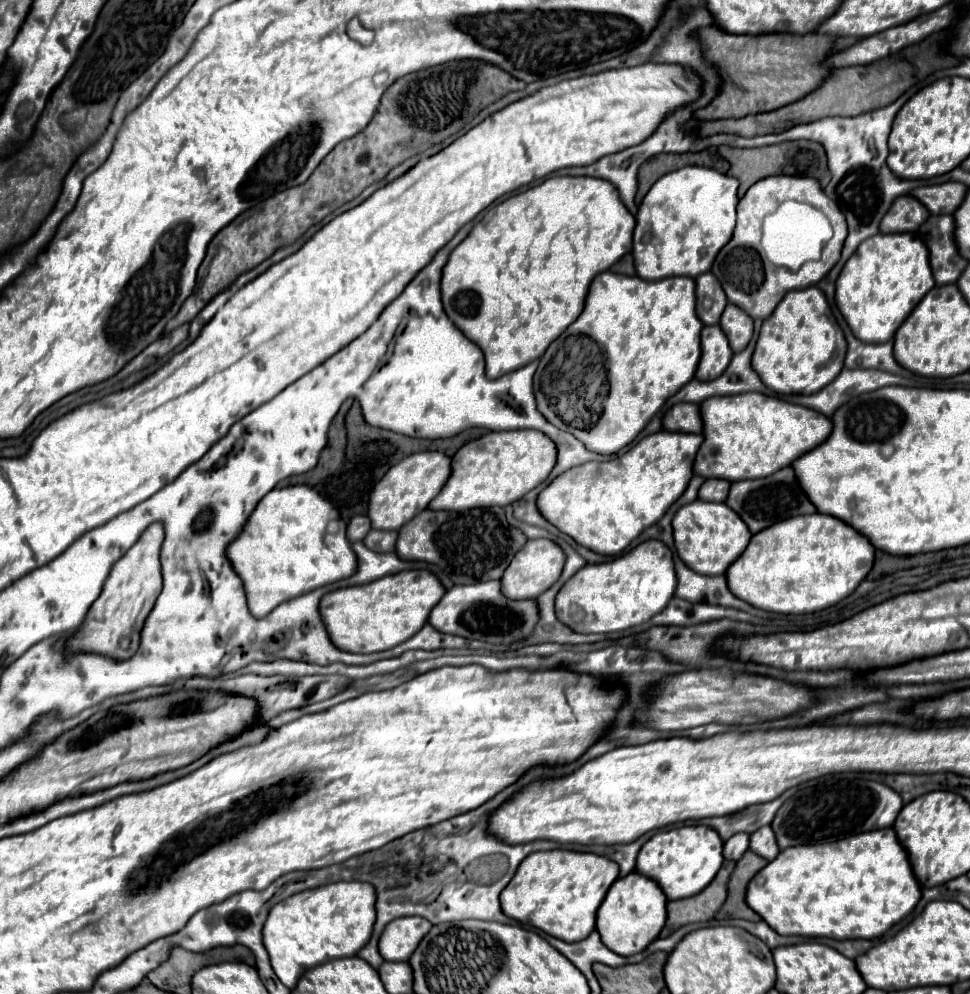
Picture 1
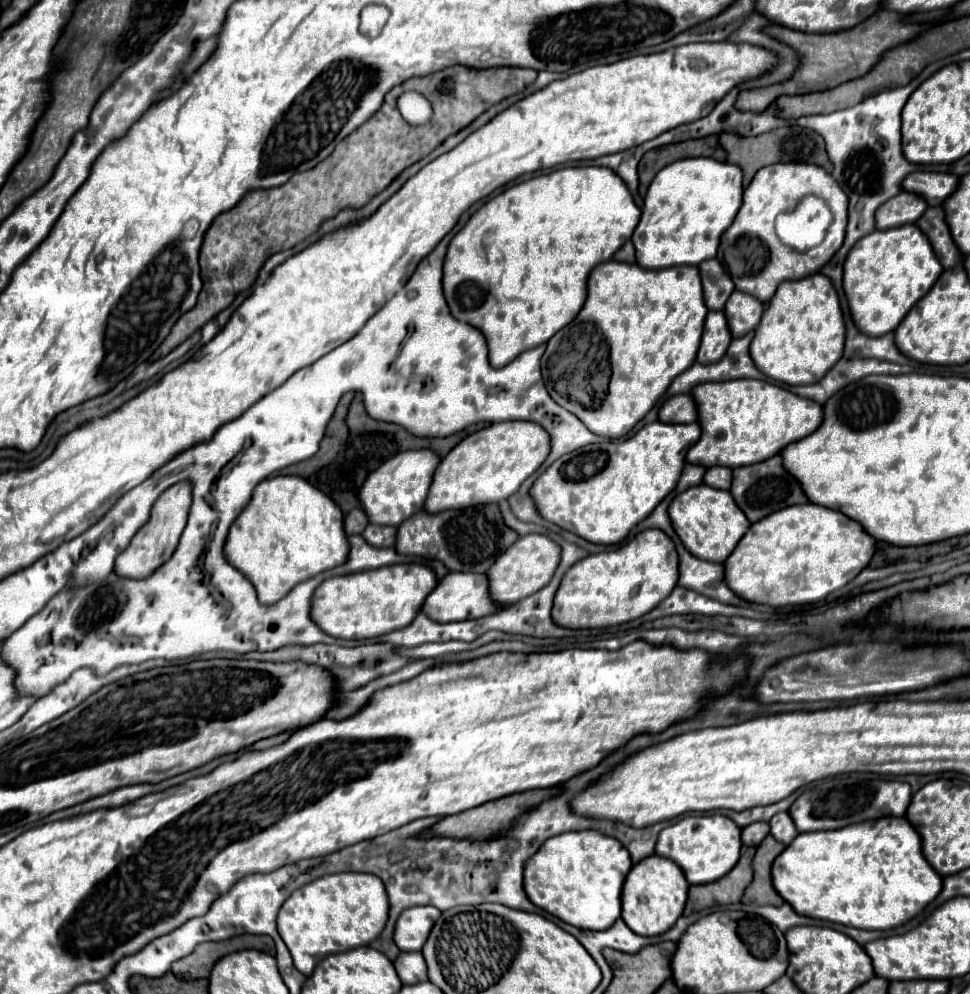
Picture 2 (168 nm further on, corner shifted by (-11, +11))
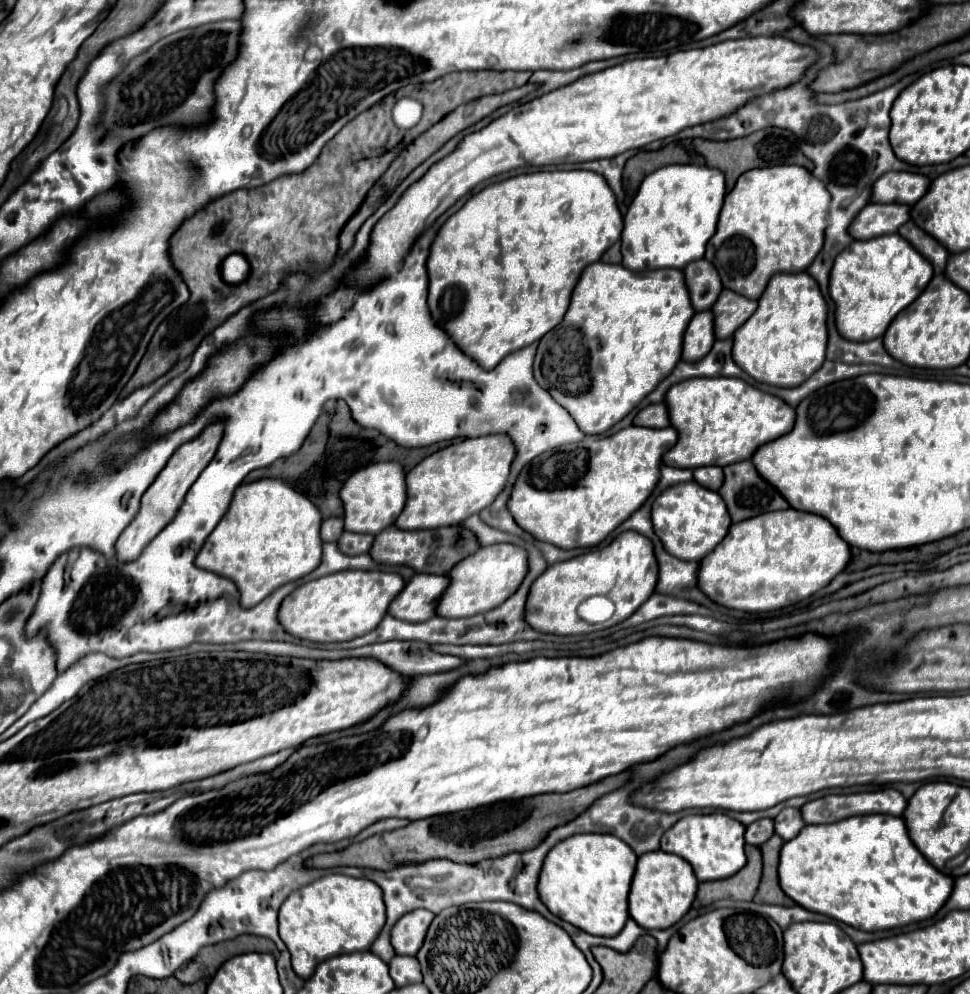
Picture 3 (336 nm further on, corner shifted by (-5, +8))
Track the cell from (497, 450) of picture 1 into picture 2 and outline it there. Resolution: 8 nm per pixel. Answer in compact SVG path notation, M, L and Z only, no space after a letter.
M531 421L495 423L471 433L441 459L423 509L427 513L439 513L447 509L465 509L509 499L519 489L519 485L539 469L547 453L547 431Z

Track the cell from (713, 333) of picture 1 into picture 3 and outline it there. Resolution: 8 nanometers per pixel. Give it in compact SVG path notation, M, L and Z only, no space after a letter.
M697 312L683 338L683 360L701 360L709 348L713 348L715 342L715 330L713 330L713 312Z

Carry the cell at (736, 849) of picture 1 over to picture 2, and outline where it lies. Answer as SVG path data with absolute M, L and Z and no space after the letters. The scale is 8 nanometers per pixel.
M759 821L759 823L747 825L747 827L743 829L741 839L743 839L743 845L753 845L753 847L757 847L767 835L769 835L769 823Z

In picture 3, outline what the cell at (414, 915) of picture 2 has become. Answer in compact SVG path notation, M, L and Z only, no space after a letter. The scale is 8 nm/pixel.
M418 909L401 916L391 930L391 944L397 954L415 956L425 940L427 928L435 918L433 912L427 909Z

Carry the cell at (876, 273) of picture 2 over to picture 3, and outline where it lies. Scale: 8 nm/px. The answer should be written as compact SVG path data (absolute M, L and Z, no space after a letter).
M901 234L855 240L833 266L829 294L837 306L835 322L847 340L873 340L883 336L891 320L907 308L933 278L933 266Z

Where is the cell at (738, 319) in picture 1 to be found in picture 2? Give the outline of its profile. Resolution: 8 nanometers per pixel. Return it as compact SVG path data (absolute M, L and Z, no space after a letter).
M733 291L731 297L727 299L727 305L725 305L723 311L725 311L727 323L729 323L731 335L733 337L743 337L751 329L755 329L757 323L761 321L763 305L747 293Z

